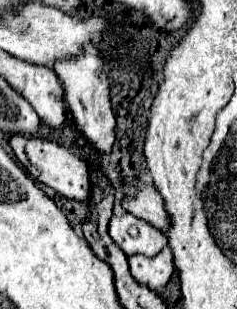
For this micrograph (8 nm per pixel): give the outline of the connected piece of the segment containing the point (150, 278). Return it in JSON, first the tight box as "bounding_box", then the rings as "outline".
{"bounding_box":[128,247,174,291],"outline":[[[164,247],[158,255],[146,257],[146,255],[130,255],[128,257],[130,273],[136,281],[146,285],[148,289],[156,291],[164,287],[172,273],[174,273],[174,263],[172,263],[172,253],[168,247]]]}

